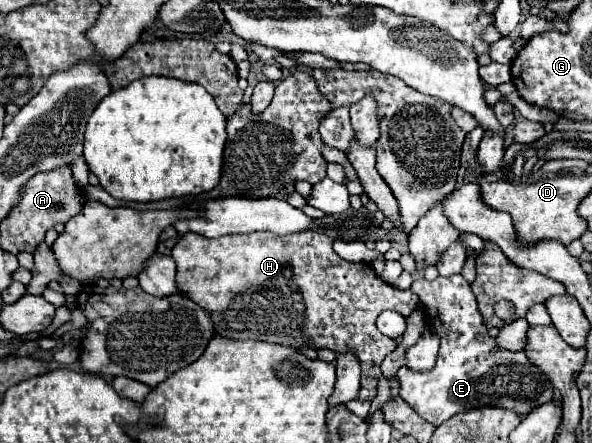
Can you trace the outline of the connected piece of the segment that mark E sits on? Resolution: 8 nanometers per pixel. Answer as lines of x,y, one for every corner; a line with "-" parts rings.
463,275
437,277
435,281
419,277
413,281
413,291
421,297
421,303
431,319
431,327
441,339
433,371
415,373
403,366
397,372
401,397
423,419
433,425
441,425
461,411
483,405
499,405
519,415
527,415
535,407
555,401
555,389
547,383
547,377
539,371
539,367
531,365
525,351
511,353
495,347
495,339
489,337
487,327
483,325
471,285
463,279

